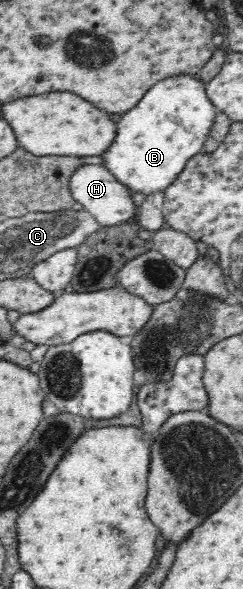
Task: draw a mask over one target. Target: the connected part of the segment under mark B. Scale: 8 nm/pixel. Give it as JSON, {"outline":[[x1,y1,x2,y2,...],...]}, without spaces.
{"outline":[[179,75,176,77,169,77,163,79,162,81,157,81,157,84,154,84,146,93,145,96,142,96,142,99,137,103,135,108,132,108,129,112,125,113,125,116,119,120,116,124,117,130,115,130,115,138,113,138,113,142,103,154,101,154,103,163,102,166,109,169,109,172,113,173,113,176,121,183,127,187,129,192,139,192,144,194,145,196,150,195,151,193,163,193,166,191,166,188,178,178,181,171,187,166,187,162,193,159,197,153,202,151,203,145,207,140,209,131,213,126,213,121,217,116,217,109,215,109,215,105,211,103,209,97,207,97,207,93,205,93,206,85,203,84,203,81,199,80,198,77,191,77,189,75]]}

